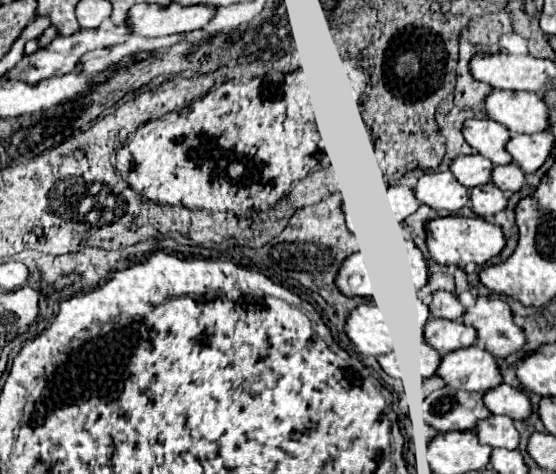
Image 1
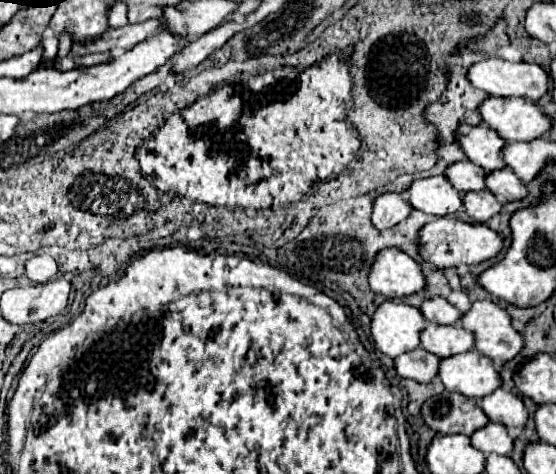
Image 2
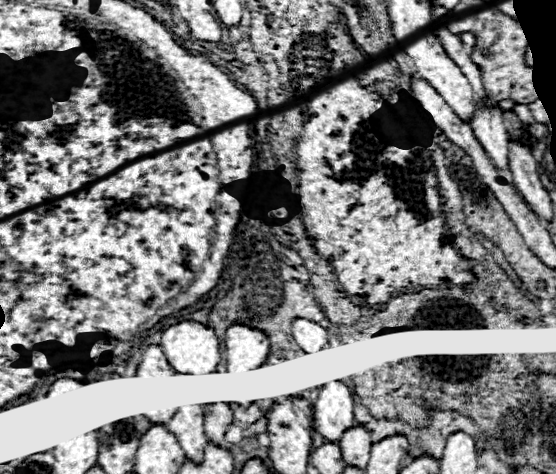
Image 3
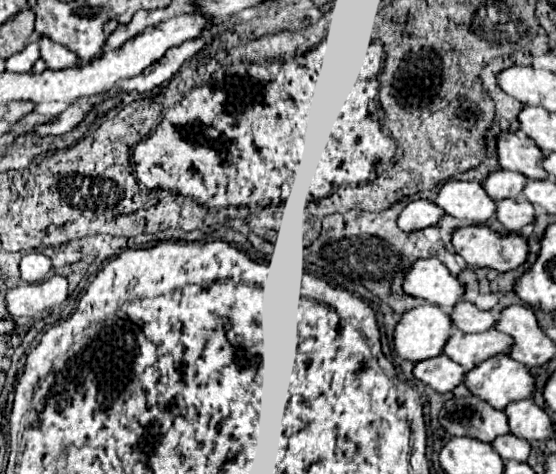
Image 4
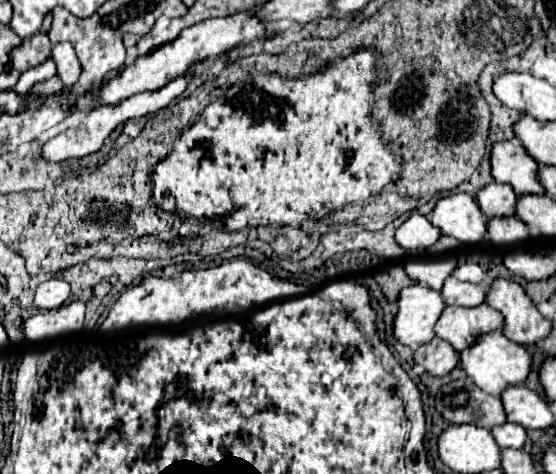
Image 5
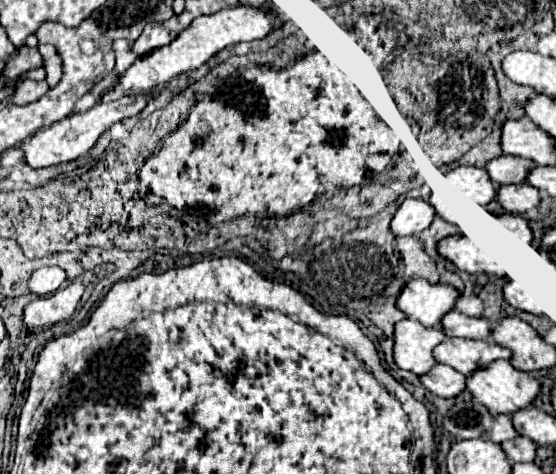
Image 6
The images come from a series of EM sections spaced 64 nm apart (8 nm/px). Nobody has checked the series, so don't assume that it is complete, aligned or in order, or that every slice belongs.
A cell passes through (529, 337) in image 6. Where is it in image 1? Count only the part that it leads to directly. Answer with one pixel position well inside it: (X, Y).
(493, 319)

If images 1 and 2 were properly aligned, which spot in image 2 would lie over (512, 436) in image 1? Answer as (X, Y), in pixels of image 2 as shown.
(500, 439)

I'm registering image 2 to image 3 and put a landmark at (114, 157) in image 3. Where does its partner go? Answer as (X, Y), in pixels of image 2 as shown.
(192, 395)

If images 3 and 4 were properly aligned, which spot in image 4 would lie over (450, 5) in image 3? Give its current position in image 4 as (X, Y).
(39, 46)

